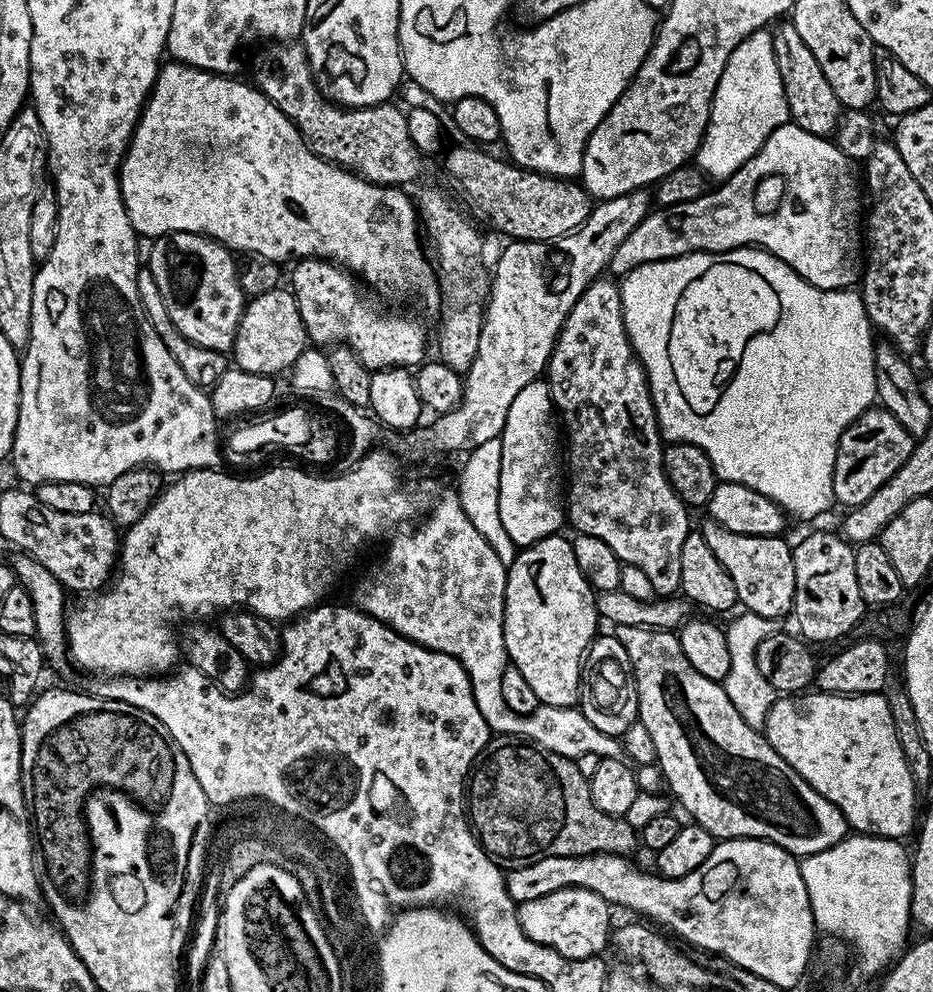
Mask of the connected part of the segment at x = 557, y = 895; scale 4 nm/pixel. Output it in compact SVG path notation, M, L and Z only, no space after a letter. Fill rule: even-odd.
M569 887L521 903L516 909L516 916L520 919L520 931L534 942L553 948L567 960L585 960L600 956L607 944L609 947L608 911L609 903L598 893L586 888Z

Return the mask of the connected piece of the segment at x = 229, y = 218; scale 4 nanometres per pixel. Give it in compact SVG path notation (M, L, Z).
M168 62L161 67L156 76L156 85L152 87L148 102L140 113L140 120L136 123L131 140L128 141L128 150L119 170L120 193L128 211L128 223L136 228L137 233L155 238L165 236L168 232L196 232L200 236L209 236L218 241L233 253L261 256L277 262L285 262L284 260L290 259L291 256L296 256L297 261L309 258L330 260L355 274L361 281L364 279L370 287L377 288L380 292L397 292L400 296L406 295L407 292L421 292L424 296L435 297L438 281L433 265L424 257L424 248L420 245L422 232L418 227L417 206L413 197L407 196L403 187L371 184L355 172L341 168L338 164L331 164L329 160L323 160L318 154L314 154L308 149L300 131L290 122L290 118L286 118L286 114L282 114L282 110L278 110L278 106L274 106L270 98L262 95L260 89L251 83L243 84L236 79L240 78L217 76L214 72L203 72L201 68L192 68L189 64Z

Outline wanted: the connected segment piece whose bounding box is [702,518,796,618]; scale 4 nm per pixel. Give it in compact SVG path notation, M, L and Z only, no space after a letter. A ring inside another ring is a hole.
M711 518L705 519L702 531L706 538L706 546L714 550L714 558L722 562L726 574L730 574L730 579L734 581L736 599L749 612L766 616L769 618L781 618L792 612L792 599L796 593L796 579L794 578L794 562L792 561L791 543L784 541L783 535L778 536L751 536L750 534L734 534L726 530L720 524L715 524Z

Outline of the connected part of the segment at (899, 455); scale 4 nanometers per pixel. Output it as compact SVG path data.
M883 406L867 408L861 416L840 435L834 458L832 475L832 494L837 505L856 508L870 494L888 481L898 469L910 458L914 447L914 437L909 434Z

